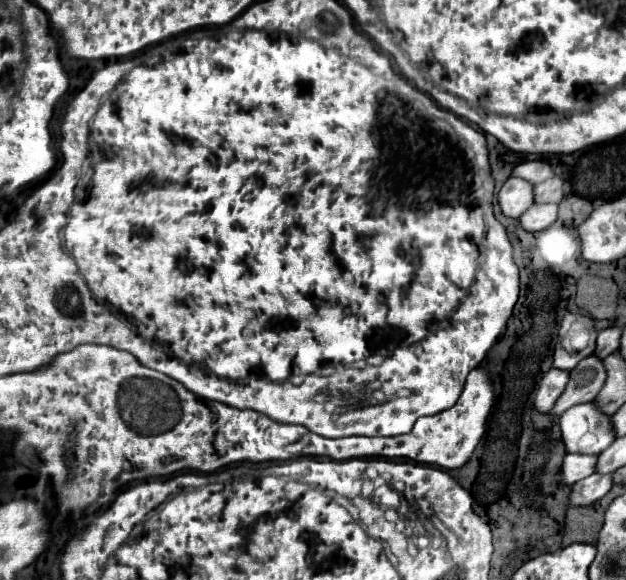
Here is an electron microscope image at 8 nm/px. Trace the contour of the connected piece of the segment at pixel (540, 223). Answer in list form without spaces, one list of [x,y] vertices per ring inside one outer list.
[[[535,204],[519,220],[525,230],[531,230],[531,232],[545,230],[557,220],[557,212],[559,212],[557,204]]]

